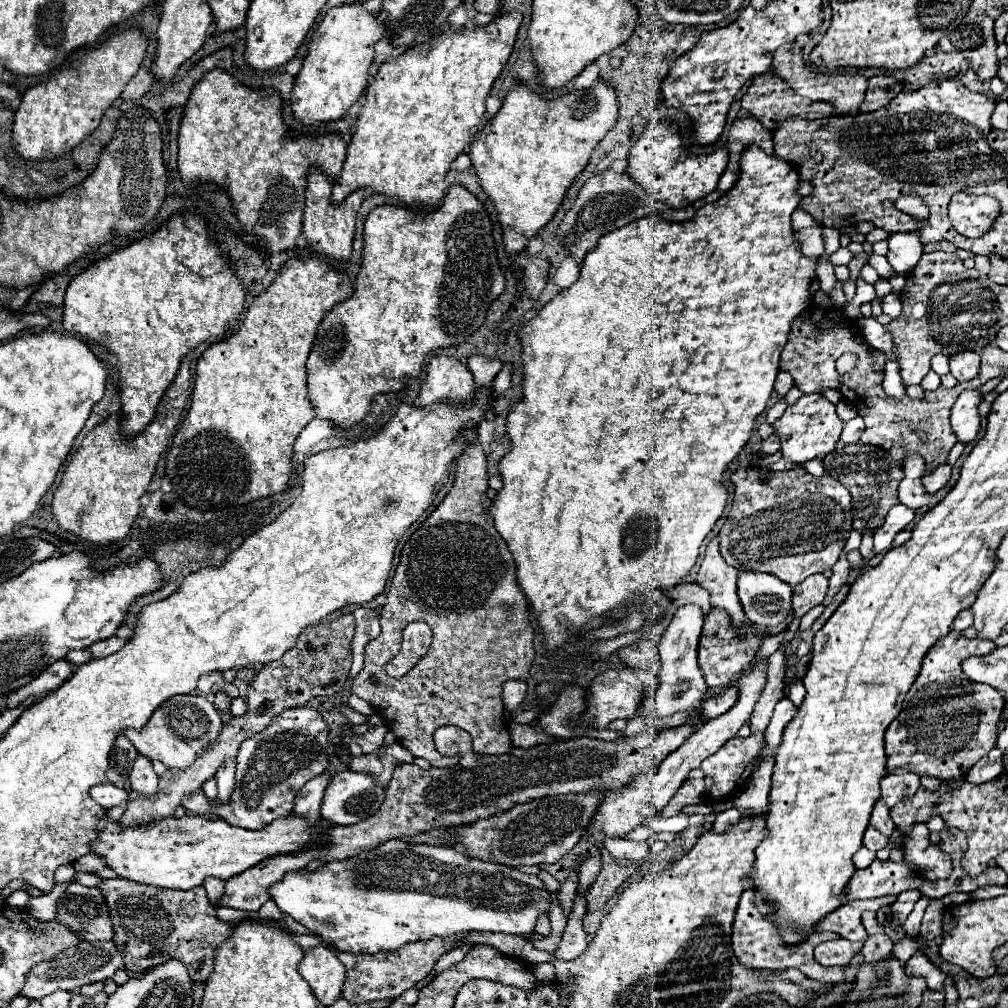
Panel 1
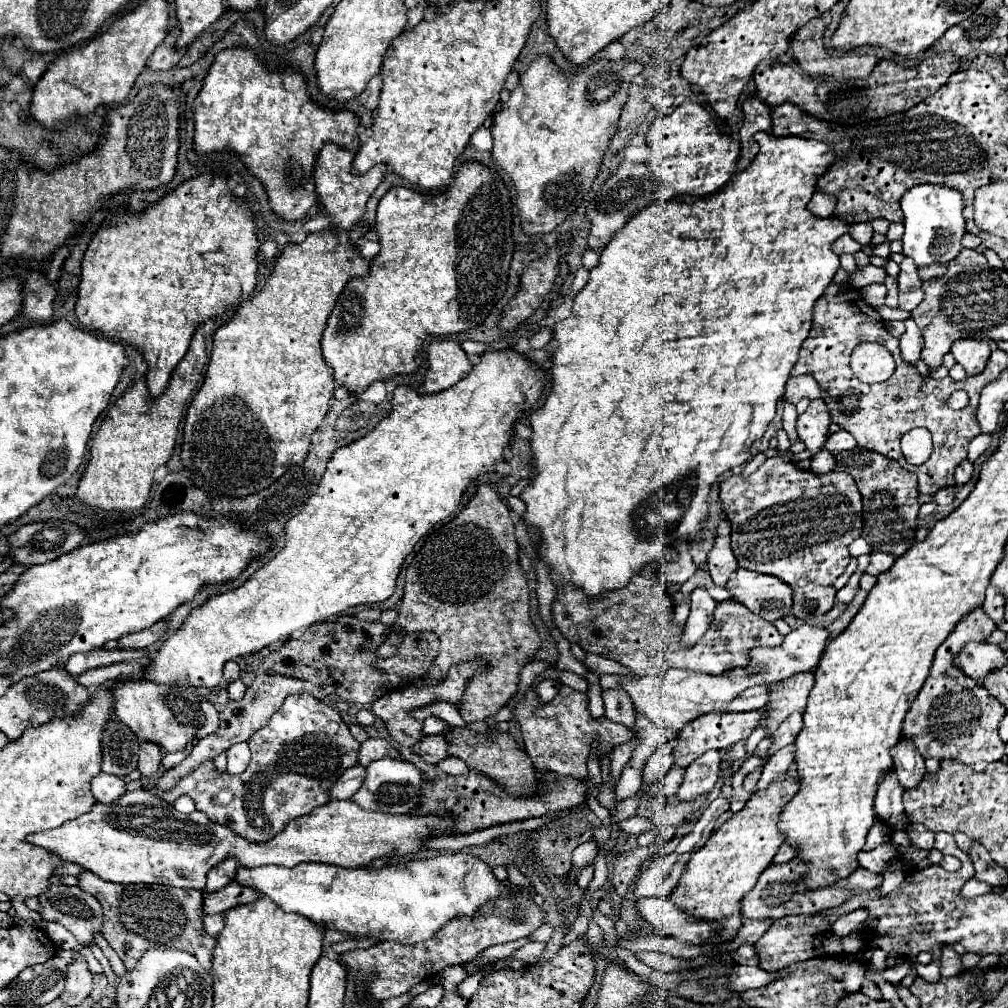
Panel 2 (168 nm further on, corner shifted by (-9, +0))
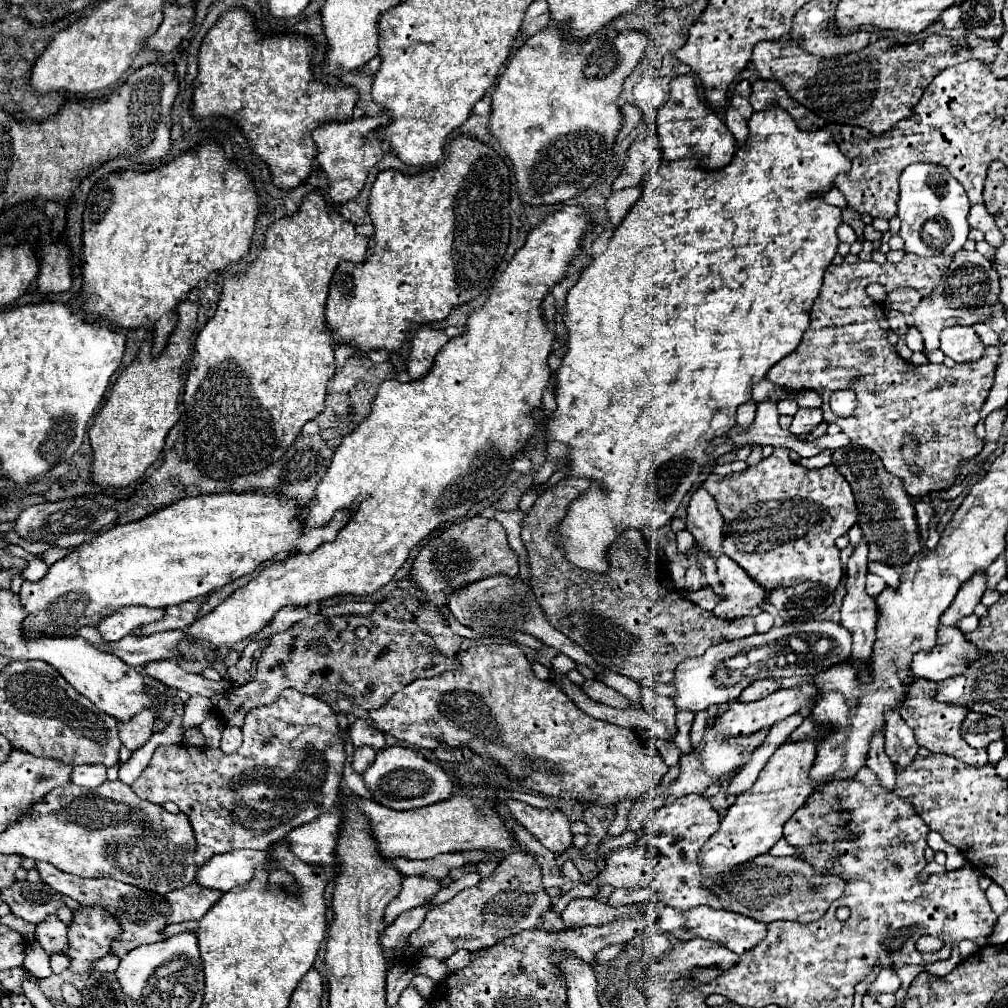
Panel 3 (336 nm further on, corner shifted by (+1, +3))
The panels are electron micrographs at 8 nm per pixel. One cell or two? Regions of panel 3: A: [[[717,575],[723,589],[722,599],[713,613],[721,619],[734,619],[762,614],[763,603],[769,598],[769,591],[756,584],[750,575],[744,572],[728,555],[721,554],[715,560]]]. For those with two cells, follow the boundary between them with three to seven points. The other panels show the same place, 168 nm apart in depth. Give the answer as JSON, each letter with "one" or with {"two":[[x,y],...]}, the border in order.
{"A":"one"}

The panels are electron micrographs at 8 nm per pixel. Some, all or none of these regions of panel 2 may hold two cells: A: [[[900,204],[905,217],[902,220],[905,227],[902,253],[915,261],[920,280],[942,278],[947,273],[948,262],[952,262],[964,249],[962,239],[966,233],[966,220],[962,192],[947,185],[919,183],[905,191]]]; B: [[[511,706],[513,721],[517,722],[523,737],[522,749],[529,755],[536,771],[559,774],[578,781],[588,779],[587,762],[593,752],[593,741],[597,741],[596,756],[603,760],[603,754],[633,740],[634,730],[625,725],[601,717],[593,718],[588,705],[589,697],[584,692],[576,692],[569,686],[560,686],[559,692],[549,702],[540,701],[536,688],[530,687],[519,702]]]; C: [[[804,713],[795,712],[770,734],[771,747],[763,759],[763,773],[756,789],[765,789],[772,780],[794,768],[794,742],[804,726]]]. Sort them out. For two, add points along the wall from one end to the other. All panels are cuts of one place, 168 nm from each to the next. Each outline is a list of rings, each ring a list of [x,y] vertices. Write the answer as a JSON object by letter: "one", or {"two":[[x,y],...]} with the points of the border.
{"A":{"two":[[917,265],[931,264],[937,261],[942,262],[946,266]]},"B":"one","C":{"two":[[793,743],[788,743],[778,749],[763,766]]}}

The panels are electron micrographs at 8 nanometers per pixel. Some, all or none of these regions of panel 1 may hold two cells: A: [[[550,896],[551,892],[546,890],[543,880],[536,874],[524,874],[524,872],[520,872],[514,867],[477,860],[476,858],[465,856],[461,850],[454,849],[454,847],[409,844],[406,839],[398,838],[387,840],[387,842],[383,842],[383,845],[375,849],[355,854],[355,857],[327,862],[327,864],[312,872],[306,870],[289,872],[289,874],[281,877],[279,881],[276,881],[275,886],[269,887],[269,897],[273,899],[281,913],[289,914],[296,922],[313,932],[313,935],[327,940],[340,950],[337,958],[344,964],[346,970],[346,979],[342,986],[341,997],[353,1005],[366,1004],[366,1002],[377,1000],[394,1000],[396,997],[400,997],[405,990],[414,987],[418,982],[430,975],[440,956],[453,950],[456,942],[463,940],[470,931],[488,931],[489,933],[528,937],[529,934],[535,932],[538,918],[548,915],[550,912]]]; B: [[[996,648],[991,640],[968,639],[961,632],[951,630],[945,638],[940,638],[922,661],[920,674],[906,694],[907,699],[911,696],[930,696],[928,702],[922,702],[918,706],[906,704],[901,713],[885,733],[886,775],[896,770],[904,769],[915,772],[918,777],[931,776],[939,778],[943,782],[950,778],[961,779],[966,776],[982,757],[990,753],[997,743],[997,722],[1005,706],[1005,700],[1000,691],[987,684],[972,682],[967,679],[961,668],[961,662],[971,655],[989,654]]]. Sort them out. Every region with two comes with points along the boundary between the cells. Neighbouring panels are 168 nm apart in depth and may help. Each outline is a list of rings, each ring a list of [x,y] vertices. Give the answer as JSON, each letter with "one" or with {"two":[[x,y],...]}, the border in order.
{"A":{"two":[[466,933],[412,941],[393,951],[376,954],[340,951]]},"B":"one"}

